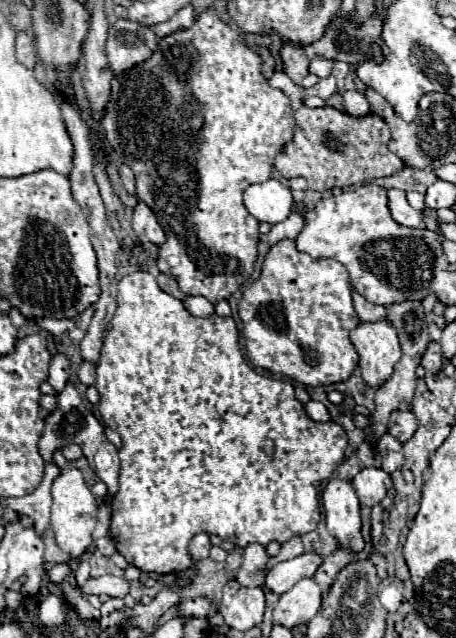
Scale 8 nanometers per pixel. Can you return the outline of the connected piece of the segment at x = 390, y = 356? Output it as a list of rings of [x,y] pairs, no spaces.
[[[361,322],[351,332],[351,342],[361,356],[361,376],[367,386],[379,388],[391,378],[401,358],[395,328],[387,322]]]

